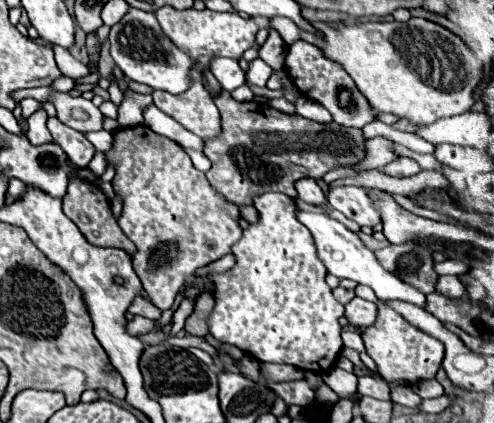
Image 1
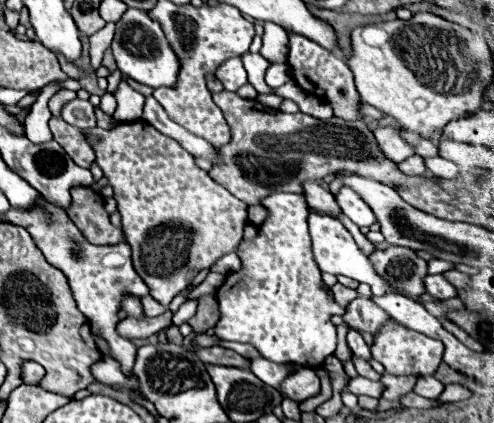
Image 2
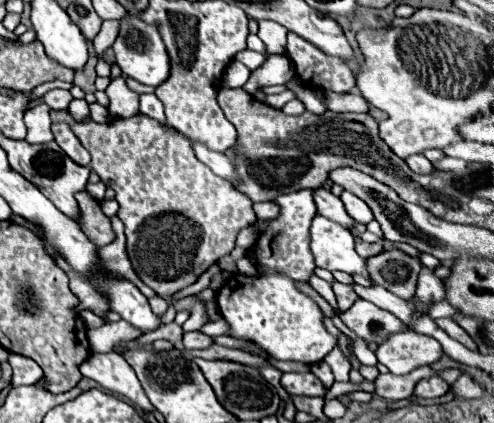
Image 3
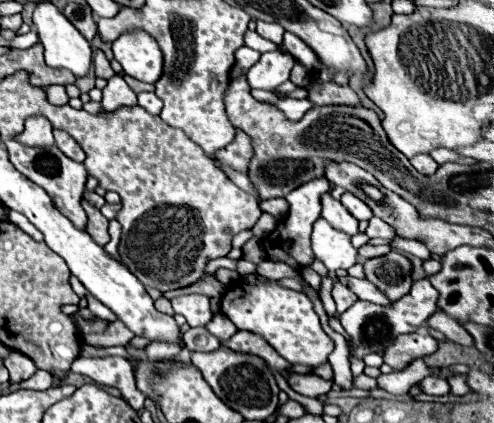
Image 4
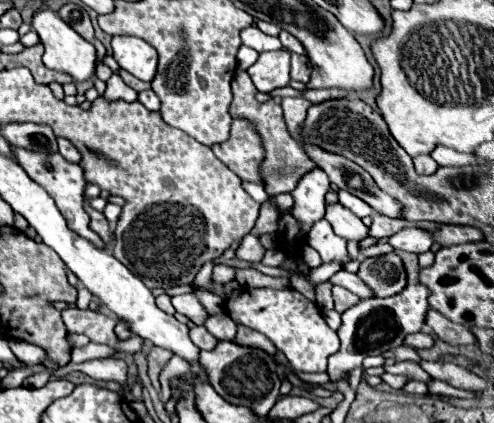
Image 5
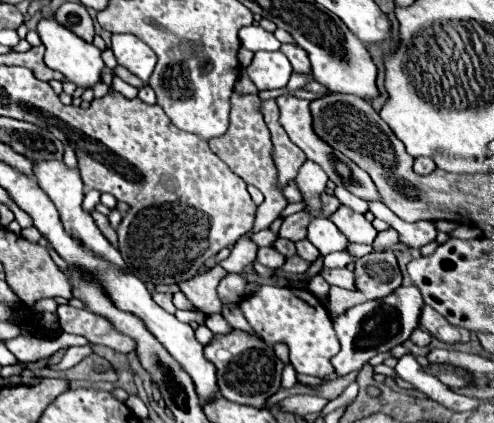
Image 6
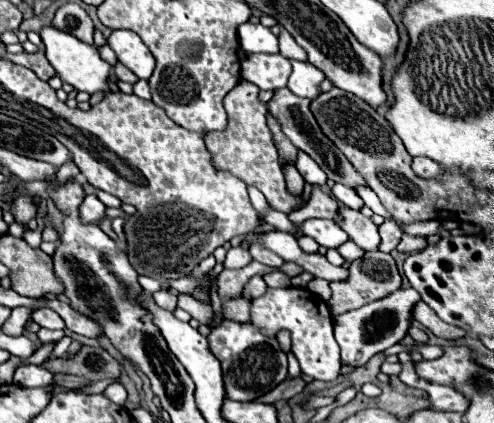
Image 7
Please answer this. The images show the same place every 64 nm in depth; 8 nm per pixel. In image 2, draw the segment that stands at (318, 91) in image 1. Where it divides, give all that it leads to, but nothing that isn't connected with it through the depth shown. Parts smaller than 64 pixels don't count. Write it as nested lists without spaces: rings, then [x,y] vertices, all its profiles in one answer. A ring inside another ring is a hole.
[[[292,34],[290,44],[288,44],[288,66],[292,70],[294,82],[306,94],[312,94],[312,96],[328,102],[332,106],[334,116],[340,116],[346,122],[362,118],[362,114],[360,114],[360,106],[362,106],[360,94],[354,88],[354,78],[352,78],[350,68],[346,66],[346,62],[340,56],[336,56],[334,52],[318,46],[316,42],[312,42],[312,40],[308,40],[300,34]]]

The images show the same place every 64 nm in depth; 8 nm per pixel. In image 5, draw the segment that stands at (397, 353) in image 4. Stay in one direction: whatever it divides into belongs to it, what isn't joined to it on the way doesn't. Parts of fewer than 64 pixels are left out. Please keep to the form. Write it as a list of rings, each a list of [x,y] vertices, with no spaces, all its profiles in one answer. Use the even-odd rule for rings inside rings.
[[[416,332],[416,334],[410,334],[404,338],[404,344],[414,348],[414,350],[420,350],[420,348],[432,348],[434,346],[434,338],[430,334],[424,334],[424,332]]]

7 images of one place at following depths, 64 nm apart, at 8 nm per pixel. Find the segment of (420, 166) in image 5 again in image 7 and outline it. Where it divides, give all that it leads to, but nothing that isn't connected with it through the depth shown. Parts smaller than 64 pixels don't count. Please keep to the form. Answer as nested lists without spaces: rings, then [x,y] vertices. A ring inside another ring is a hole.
[[[414,158],[412,162],[412,170],[420,176],[420,178],[432,178],[436,174],[442,172],[442,166],[430,158]]]

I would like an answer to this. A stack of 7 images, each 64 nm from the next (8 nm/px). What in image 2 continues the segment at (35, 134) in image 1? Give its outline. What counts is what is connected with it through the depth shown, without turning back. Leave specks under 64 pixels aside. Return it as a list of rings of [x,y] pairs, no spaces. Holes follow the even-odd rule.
[[[50,82],[48,86],[42,88],[38,100],[32,104],[32,110],[30,114],[26,116],[26,122],[24,122],[24,130],[26,130],[26,136],[32,144],[44,144],[48,140],[52,140],[52,132],[48,128],[48,120],[50,120],[50,110],[48,110],[48,100],[58,92],[62,90],[62,86],[58,82]]]

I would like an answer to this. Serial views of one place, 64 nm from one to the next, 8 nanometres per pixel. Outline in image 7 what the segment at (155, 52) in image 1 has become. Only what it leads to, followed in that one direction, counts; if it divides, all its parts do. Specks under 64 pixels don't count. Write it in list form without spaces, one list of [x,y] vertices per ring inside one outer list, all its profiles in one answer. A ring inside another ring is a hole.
[[[114,30],[108,38],[108,44],[116,52],[118,62],[130,68],[138,78],[150,78],[154,70],[154,56],[148,50],[148,46],[140,40],[140,36],[128,30]]]

